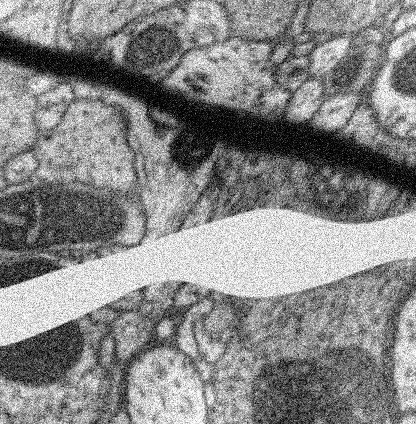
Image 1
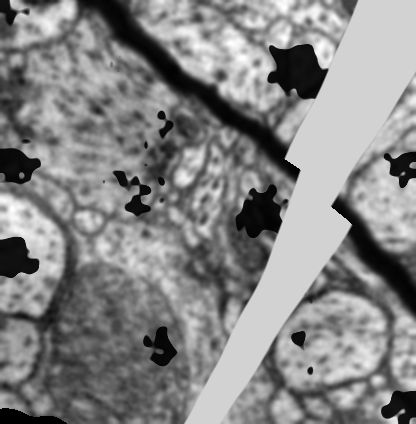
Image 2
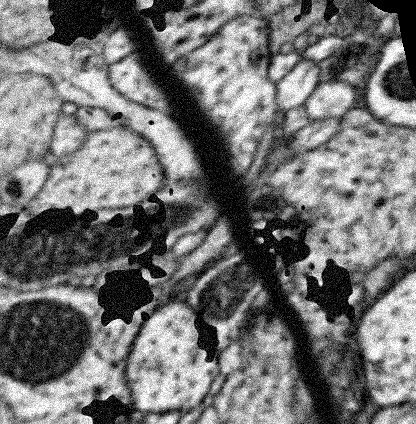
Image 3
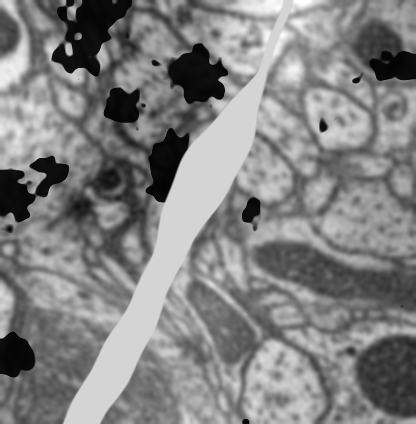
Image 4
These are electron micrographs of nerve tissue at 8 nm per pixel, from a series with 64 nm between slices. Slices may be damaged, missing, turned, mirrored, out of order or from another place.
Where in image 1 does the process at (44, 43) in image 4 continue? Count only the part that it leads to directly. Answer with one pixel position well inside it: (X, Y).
(336, 111)

